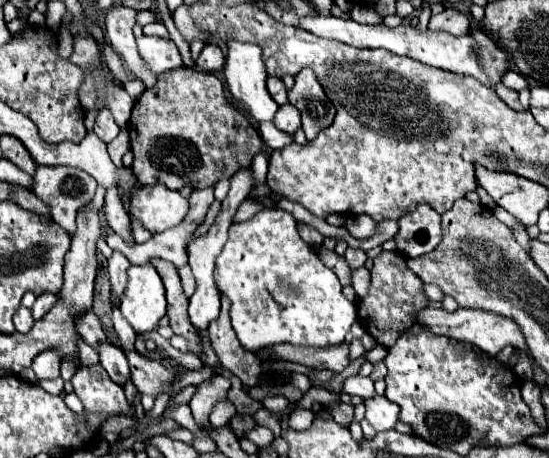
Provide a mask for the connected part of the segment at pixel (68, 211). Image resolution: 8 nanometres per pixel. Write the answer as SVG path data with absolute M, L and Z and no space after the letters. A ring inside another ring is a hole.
M47 165L37 167L33 175L33 187L31 187L31 191L49 207L53 221L65 227L71 235L75 231L77 209L81 209L83 205L87 205L93 199L95 189L97 189L97 181L93 181L93 177L89 177L85 171L73 169L73 167L61 167L61 173L59 173L59 169L47 167Z

